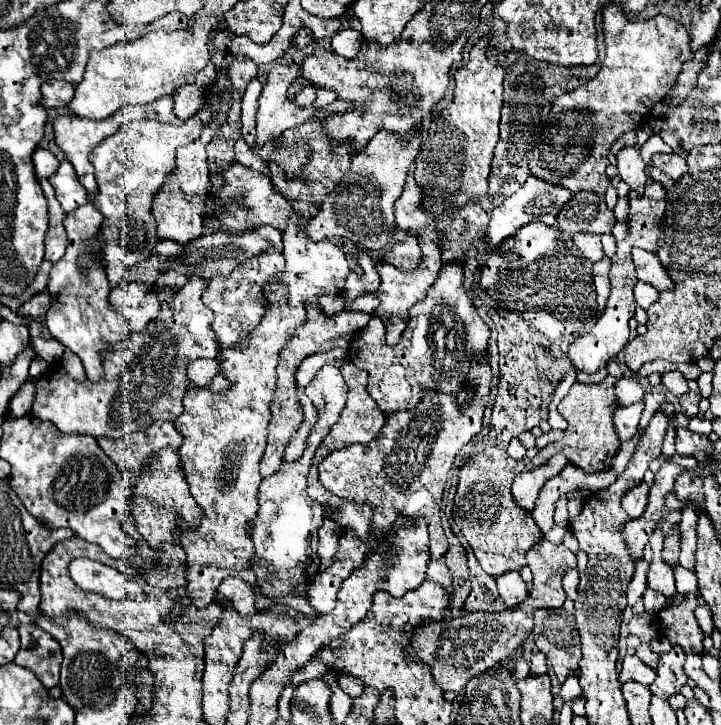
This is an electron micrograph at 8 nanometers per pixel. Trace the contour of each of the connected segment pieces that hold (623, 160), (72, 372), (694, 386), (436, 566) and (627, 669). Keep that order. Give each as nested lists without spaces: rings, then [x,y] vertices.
[[[626,145],[618,153],[618,175],[624,179],[634,191],[642,193],[646,187],[646,163],[640,157],[640,149],[634,145]]]
[[[68,348],[65,349],[62,355],[62,366],[66,369],[66,372],[70,377],[72,377],[76,381],[84,381],[84,377],[86,377],[86,373],[84,371],[84,367],[80,358],[72,353]]]
[[[687,379],[688,393],[684,393],[680,397],[680,405],[682,405],[682,413],[686,417],[696,417],[698,413],[698,401],[700,401],[700,391],[698,391],[698,383],[694,379]]]
[[[430,561],[428,565],[428,577],[440,585],[444,585],[450,593],[452,593],[452,575],[450,575],[450,569],[444,565],[444,563],[438,563],[438,561]]]
[[[635,654],[626,655],[622,669],[619,673],[619,681],[623,684],[627,681],[636,681],[644,685],[650,685],[656,679],[657,674],[648,665],[644,665]]]

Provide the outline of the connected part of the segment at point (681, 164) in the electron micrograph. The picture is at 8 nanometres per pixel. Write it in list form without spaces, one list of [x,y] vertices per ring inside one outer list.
[[[656,153],[654,157],[652,157],[652,161],[654,161],[654,167],[658,167],[658,169],[662,169],[668,177],[672,177],[674,181],[678,181],[678,179],[682,179],[682,175],[686,173],[686,169],[688,169],[688,165],[686,165],[686,159],[684,157],[678,157],[678,155],[664,155],[664,153]]]

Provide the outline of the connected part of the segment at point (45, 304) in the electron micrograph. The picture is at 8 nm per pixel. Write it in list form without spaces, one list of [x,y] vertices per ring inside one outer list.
[[[42,291],[42,293],[36,293],[34,297],[30,297],[28,301],[24,301],[20,305],[18,313],[26,315],[26,317],[44,317],[48,307],[50,307],[50,293]]]

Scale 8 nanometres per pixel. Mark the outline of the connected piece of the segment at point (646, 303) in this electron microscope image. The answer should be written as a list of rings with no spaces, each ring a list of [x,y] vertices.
[[[640,281],[636,287],[634,287],[634,299],[636,299],[636,303],[642,307],[642,309],[648,309],[656,299],[658,299],[658,295],[660,295],[660,291],[656,289],[656,287],[652,287],[652,285],[646,285],[644,281]]]

